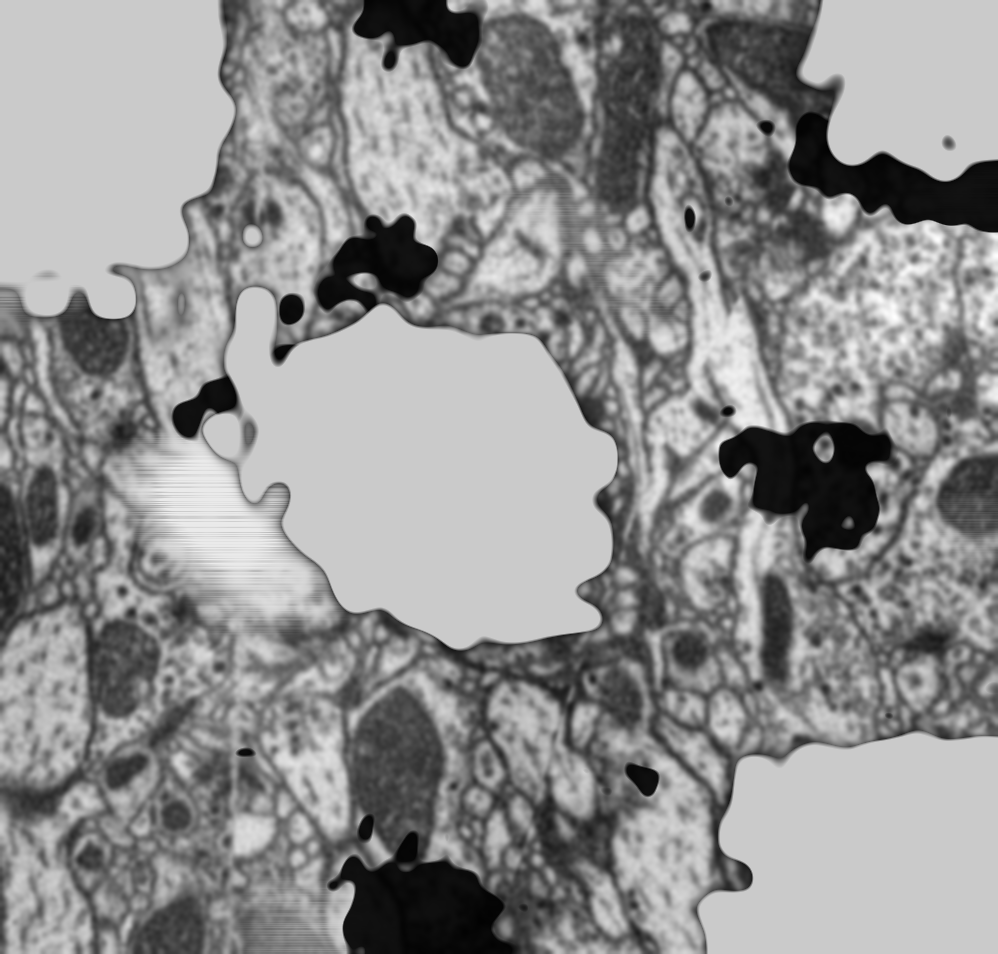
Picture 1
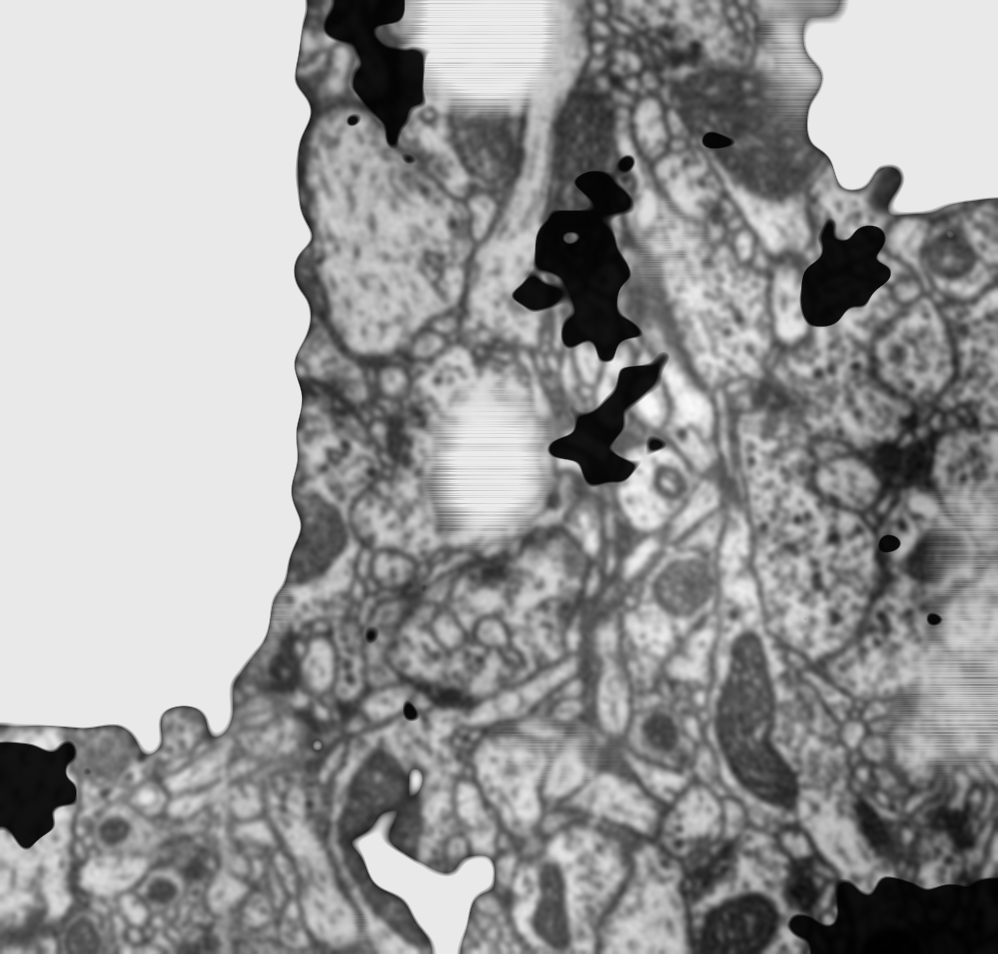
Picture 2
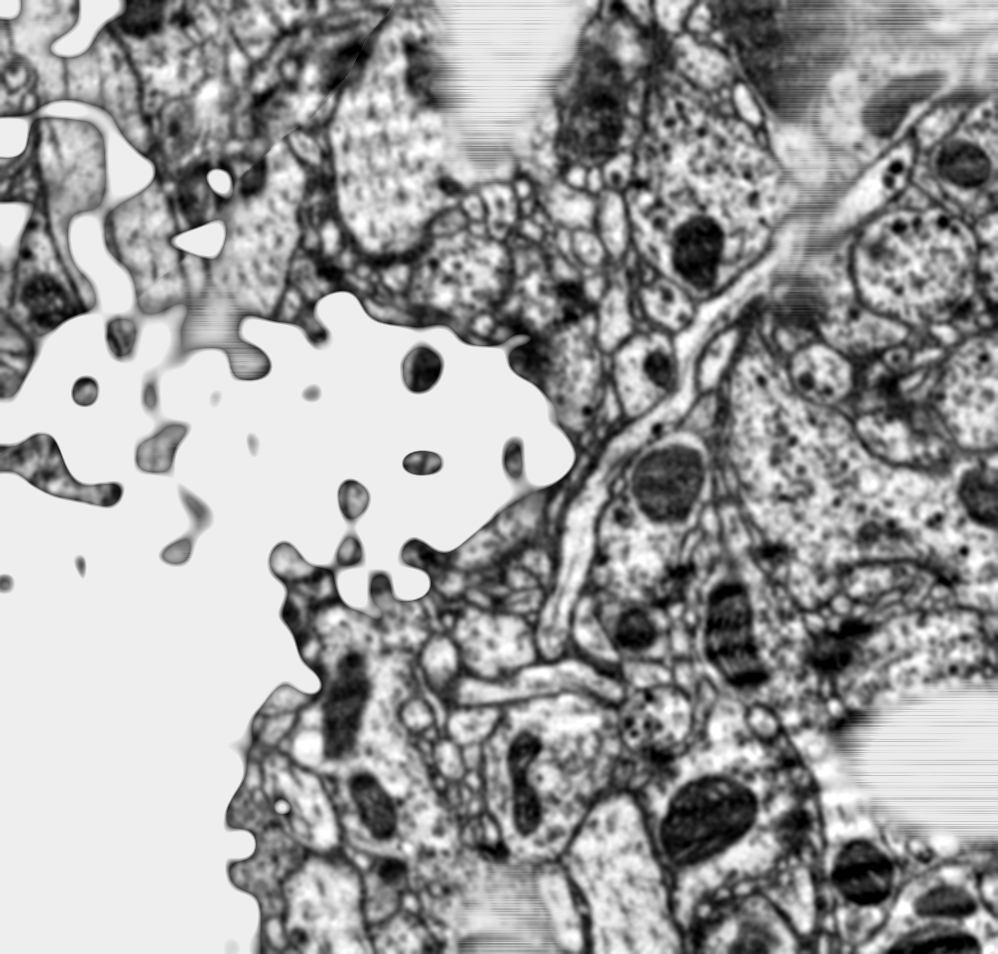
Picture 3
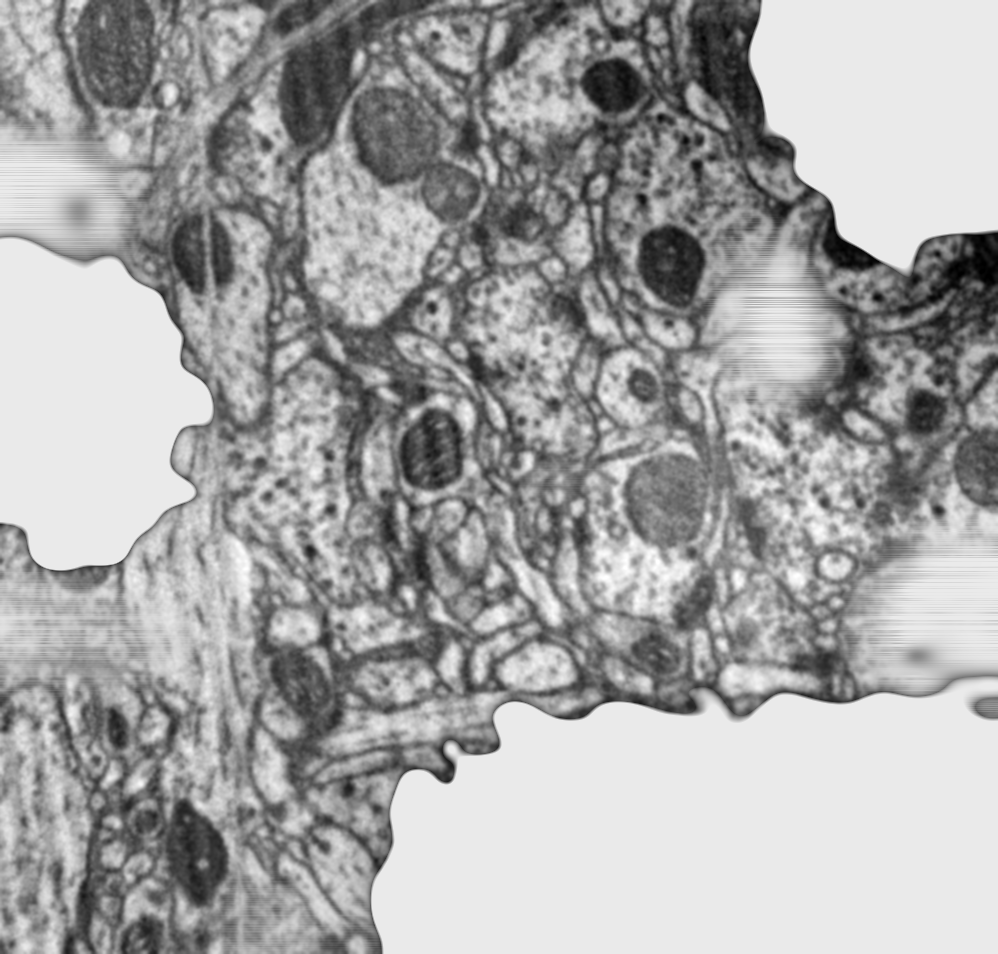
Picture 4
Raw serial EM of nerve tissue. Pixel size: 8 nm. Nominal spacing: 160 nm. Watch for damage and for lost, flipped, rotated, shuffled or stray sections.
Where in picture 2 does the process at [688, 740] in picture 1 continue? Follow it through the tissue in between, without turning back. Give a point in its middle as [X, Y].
[621, 799]

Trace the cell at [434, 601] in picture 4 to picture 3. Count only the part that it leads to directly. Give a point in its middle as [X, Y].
[495, 644]

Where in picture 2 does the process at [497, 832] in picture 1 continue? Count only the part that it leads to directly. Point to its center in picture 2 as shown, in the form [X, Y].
[480, 830]

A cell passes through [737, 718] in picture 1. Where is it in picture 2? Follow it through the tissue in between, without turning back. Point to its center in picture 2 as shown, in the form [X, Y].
[696, 820]

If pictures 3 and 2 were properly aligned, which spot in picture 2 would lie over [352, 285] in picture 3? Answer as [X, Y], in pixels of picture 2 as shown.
[348, 417]

